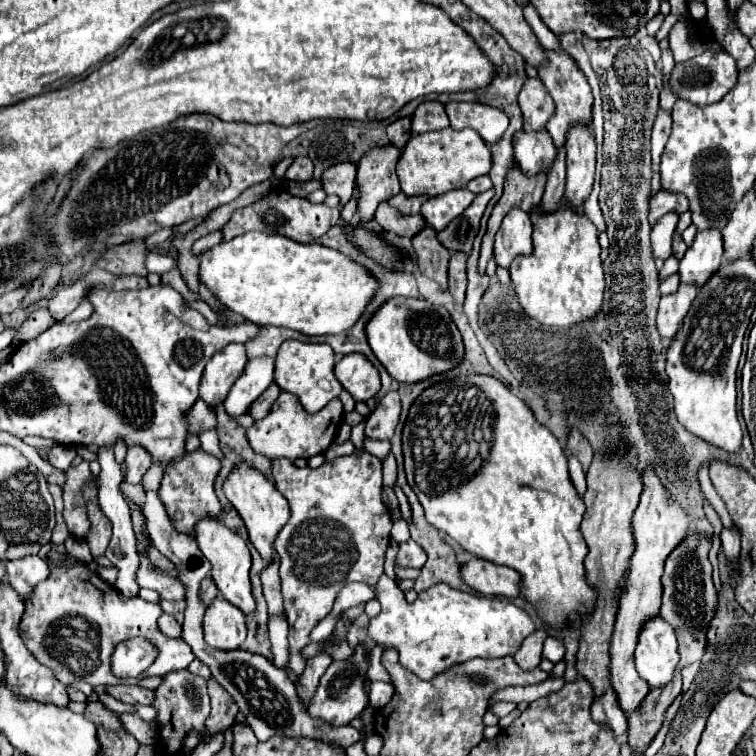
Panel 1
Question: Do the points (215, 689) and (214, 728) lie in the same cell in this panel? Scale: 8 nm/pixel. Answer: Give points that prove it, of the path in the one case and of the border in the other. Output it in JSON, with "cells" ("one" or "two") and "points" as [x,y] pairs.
{"cells":"one","points":[[216,709]]}

